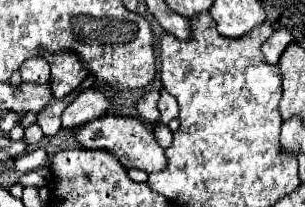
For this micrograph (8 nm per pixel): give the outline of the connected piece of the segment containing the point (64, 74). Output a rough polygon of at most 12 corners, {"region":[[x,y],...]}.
{"region":[[74,52],[42,57],[52,68],[50,86],[62,100],[88,76],[88,68]]}

